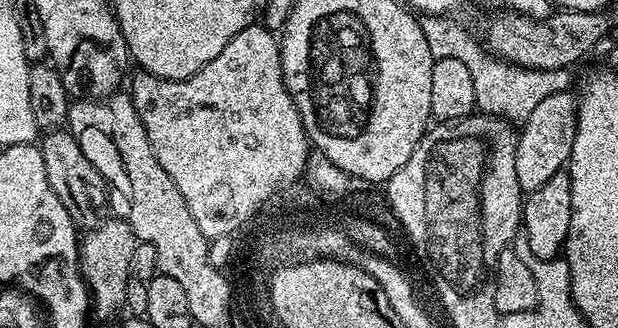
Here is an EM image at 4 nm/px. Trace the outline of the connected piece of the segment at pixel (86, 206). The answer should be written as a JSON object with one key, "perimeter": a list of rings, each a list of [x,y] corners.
{"perimeter":[[[68,130],[46,131],[40,137],[39,147],[43,154],[43,170],[47,170],[47,182],[51,182],[55,198],[63,202],[63,210],[67,210],[78,229],[96,228],[103,216],[101,207],[107,204],[107,185],[99,170],[87,162],[87,154],[79,150],[79,142],[75,142]]]}

